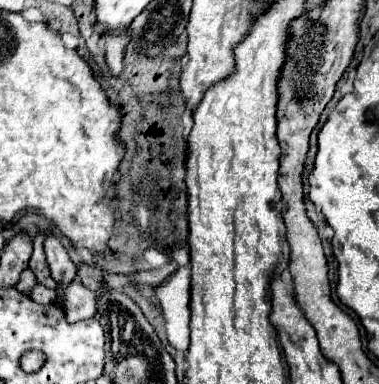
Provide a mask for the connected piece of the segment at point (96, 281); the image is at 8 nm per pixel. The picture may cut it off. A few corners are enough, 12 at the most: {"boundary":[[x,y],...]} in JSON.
{"boundary":[[80,266],[78,278],[80,282],[96,290],[100,288],[102,274],[96,266]]}

